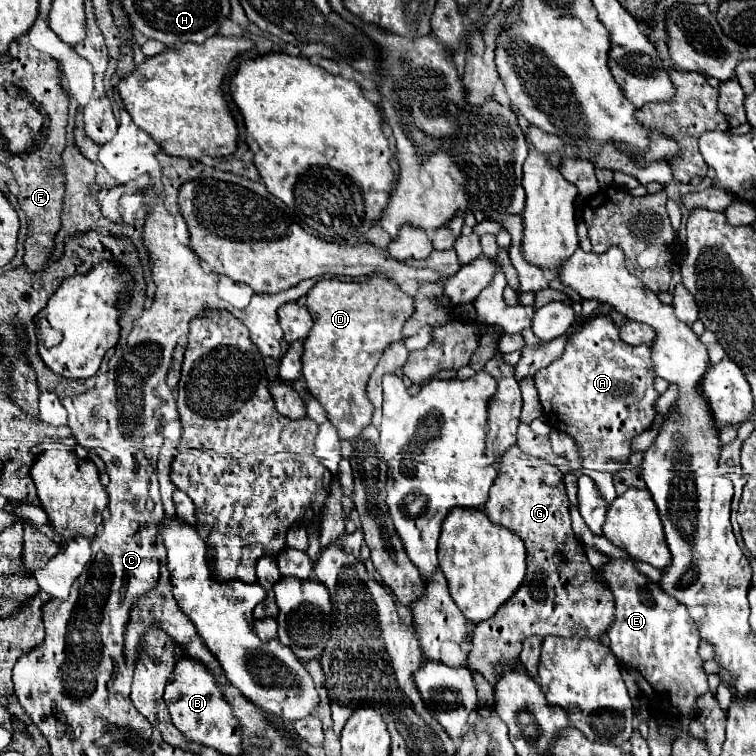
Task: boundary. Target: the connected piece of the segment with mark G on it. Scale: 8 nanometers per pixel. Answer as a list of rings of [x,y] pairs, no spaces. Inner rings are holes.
[[[512,445],[500,457],[498,477],[494,481],[494,487],[490,489],[490,499],[484,505],[484,513],[490,517],[490,521],[508,527],[524,541],[526,555],[528,555],[526,557],[526,579],[522,581],[522,587],[498,609],[498,615],[494,615],[494,619],[486,619],[486,623],[478,623],[472,633],[472,651],[468,655],[468,669],[480,671],[490,681],[490,685],[496,685],[498,677],[514,669],[512,663],[520,655],[522,641],[526,637],[530,635],[574,637],[578,633],[580,637],[598,639],[614,623],[614,597],[608,591],[606,579],[598,575],[600,571],[588,563],[584,545],[580,543],[580,539],[576,539],[572,531],[570,501],[566,495],[566,487],[562,481],[552,487],[544,479],[564,479],[564,473],[558,467],[546,463],[544,459],[532,457],[520,451],[518,445]]]

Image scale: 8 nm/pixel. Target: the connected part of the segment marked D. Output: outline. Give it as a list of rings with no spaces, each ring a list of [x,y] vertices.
[[[372,277],[366,281],[322,279],[306,293],[304,305],[314,317],[314,327],[310,335],[304,339],[304,353],[302,353],[302,373],[304,373],[306,387],[310,395],[326,409],[328,419],[338,429],[340,439],[352,439],[366,425],[370,425],[374,405],[366,397],[368,377],[374,371],[386,345],[402,337],[402,327],[414,313],[414,299],[404,291],[400,291],[390,279],[384,277]]]

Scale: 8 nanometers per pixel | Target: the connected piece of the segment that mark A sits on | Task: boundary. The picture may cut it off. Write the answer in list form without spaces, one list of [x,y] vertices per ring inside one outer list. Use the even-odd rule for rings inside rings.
[[[610,317],[588,321],[578,335],[568,339],[564,353],[534,375],[544,415],[552,427],[566,431],[578,449],[586,469],[606,463],[628,463],[632,439],[654,421],[654,371],[650,371],[650,347],[626,345],[618,339],[618,327]]]

